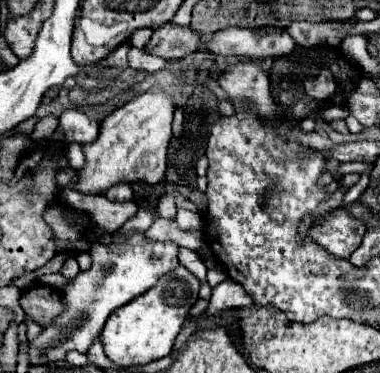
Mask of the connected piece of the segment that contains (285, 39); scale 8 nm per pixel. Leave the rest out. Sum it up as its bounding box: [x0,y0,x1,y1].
[205,28,293,58]

